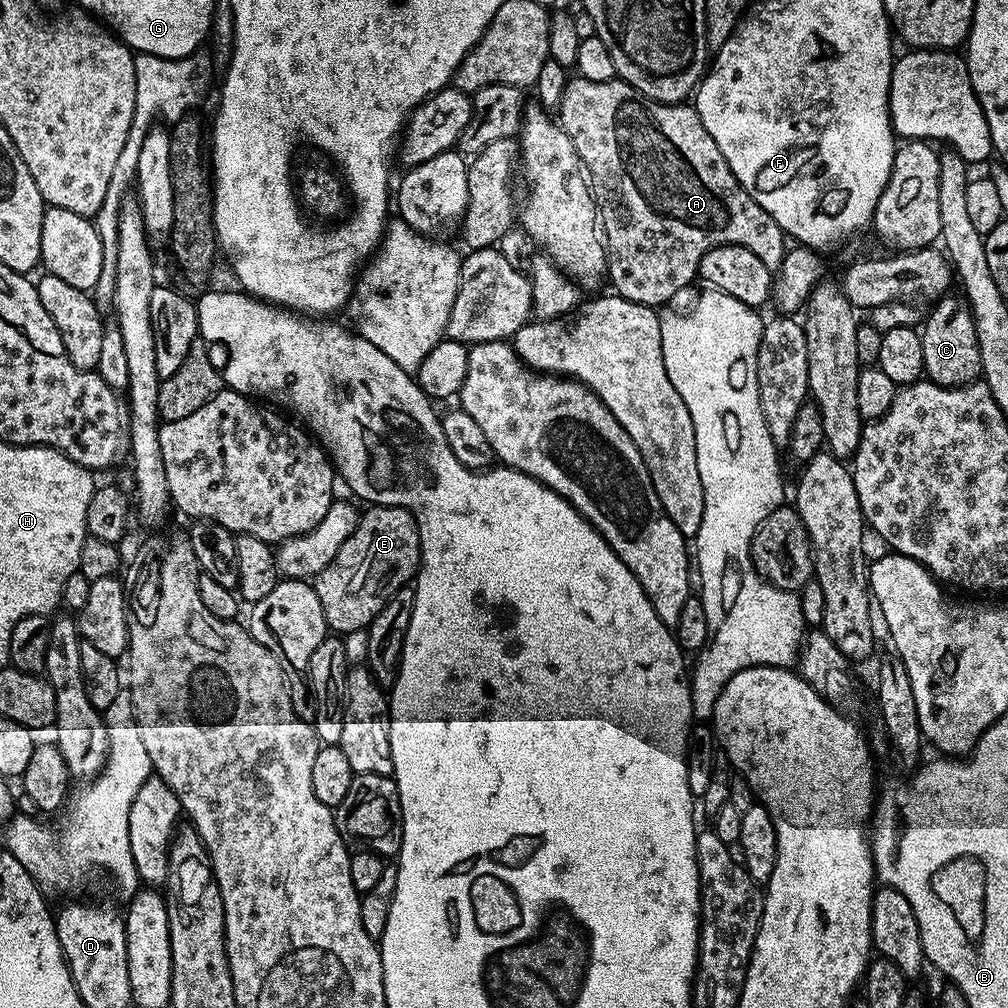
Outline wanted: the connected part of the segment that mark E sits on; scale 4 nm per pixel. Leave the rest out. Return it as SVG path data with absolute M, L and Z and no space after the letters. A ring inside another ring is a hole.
M389 504L369 509L361 515L354 534L342 542L342 550L314 577L324 621L336 634L367 629L382 606L420 571L420 535L412 514Z

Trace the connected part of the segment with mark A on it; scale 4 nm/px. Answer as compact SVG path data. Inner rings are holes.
M576 74L560 96L559 112L559 123L574 142L596 203L608 250L607 279L616 287L615 295L630 302L661 306L697 279L702 254L714 246L742 246L773 270L784 261L784 231L740 185L691 103L659 104L646 100L619 78L595 84Z

